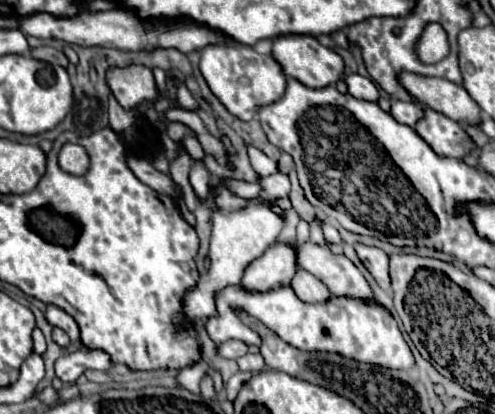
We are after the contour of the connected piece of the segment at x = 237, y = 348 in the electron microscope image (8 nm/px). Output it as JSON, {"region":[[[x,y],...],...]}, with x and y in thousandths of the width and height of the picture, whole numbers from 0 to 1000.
{"region":[[[463,819],[455,829],[442,829],[438,833],[438,853],[455,867],[483,867],[491,857],[499,857],[499,833],[491,824],[479,824],[479,819]]]}

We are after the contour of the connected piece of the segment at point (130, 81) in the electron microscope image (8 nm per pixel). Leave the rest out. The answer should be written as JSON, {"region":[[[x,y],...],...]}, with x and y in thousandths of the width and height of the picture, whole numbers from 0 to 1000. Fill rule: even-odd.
{"region":[[[265,152],[257,162],[220,162],[216,205],[253,268],[281,263],[293,244],[321,239],[309,171],[293,157]]]}

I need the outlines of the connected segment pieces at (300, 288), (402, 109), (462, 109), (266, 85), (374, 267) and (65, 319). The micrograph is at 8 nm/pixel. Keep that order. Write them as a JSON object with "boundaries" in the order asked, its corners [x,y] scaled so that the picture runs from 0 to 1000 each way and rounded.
{"boundaries":[[[[600,650],[596,669],[588,679],[588,698],[616,732],[648,732],[669,717],[665,698],[640,669],[620,659],[616,650]]],[[[798,244],[794,249],[794,283],[826,307],[838,307],[838,297],[855,283],[855,258],[838,244]]],[[[810,171],[802,181],[806,205],[851,254],[863,254],[875,268],[887,268],[915,292],[939,292],[960,302],[968,292],[968,254],[947,234],[947,225],[903,191],[855,186],[838,176]]],[[[418,109],[402,147],[406,181],[414,186],[430,229],[459,258],[459,268],[487,292],[507,292],[519,263],[560,244],[576,225],[576,181],[547,133],[527,133],[511,114],[475,109]]],[[[733,587],[717,592],[717,606],[733,640],[745,650],[754,674],[770,698],[790,698],[790,669],[786,669],[786,621],[774,601],[766,597],[745,597]]],[[[95,737],[91,766],[95,766],[95,775],[99,775],[107,790],[127,795],[127,800],[143,814],[147,829],[156,829],[156,824],[164,819],[164,804],[160,804],[160,785],[156,785],[156,775],[152,775],[143,761],[135,761],[127,746],[119,746],[119,742],[111,742],[111,737]]]]}

